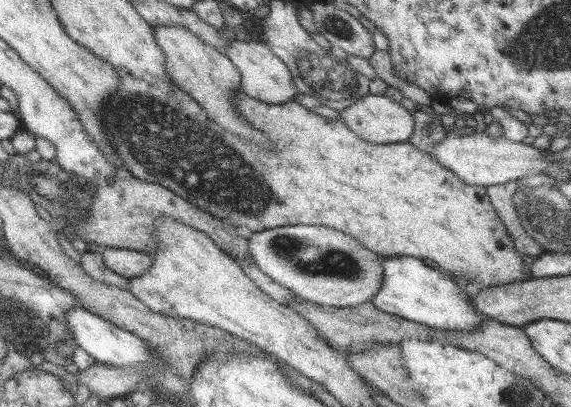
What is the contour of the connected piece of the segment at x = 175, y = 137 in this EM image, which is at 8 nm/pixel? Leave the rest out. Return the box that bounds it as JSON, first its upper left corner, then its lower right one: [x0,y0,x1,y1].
[102,66,529,291]

